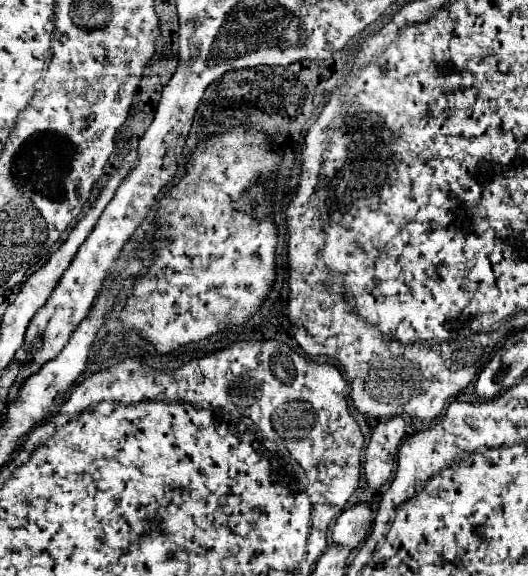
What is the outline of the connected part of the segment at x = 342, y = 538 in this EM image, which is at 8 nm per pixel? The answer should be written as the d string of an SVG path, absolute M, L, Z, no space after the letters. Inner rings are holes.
M359 501L357 505L345 509L333 527L333 541L339 545L347 545L351 549L359 547L365 541L369 529L373 525L373 511L369 501Z

